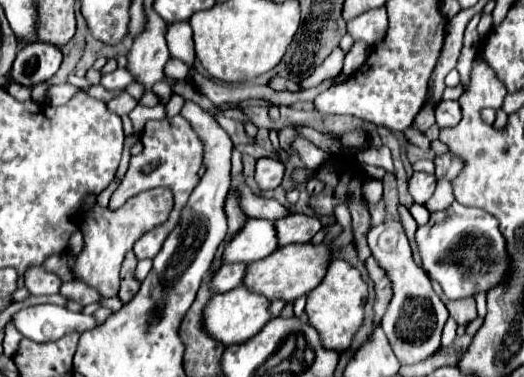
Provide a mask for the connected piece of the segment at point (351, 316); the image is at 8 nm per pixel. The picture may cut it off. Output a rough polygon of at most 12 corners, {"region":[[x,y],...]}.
{"region":[[341,258],[307,294],[325,348],[343,352],[363,320],[367,286]]}

